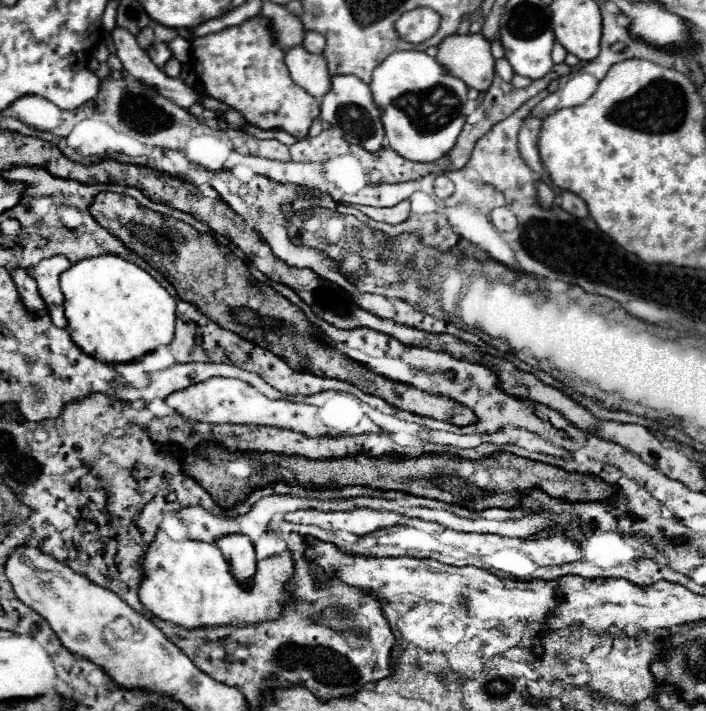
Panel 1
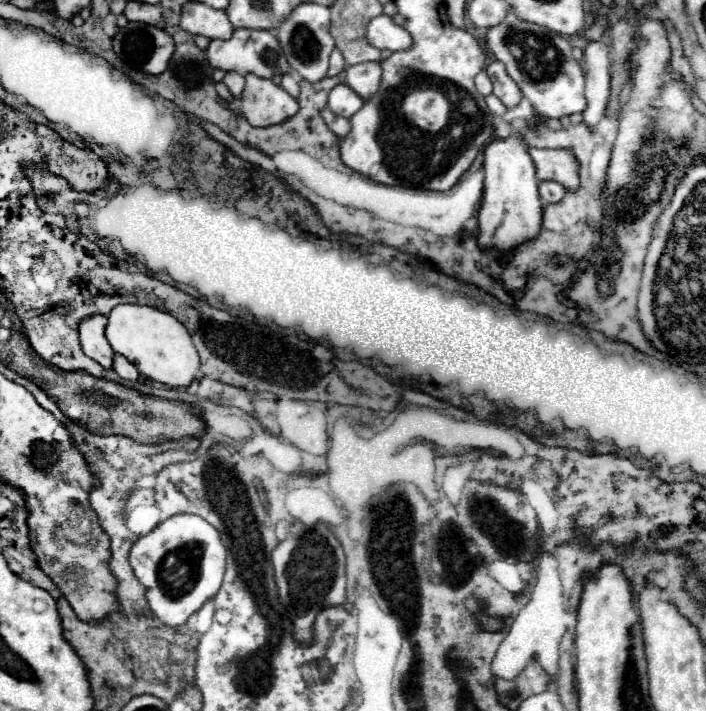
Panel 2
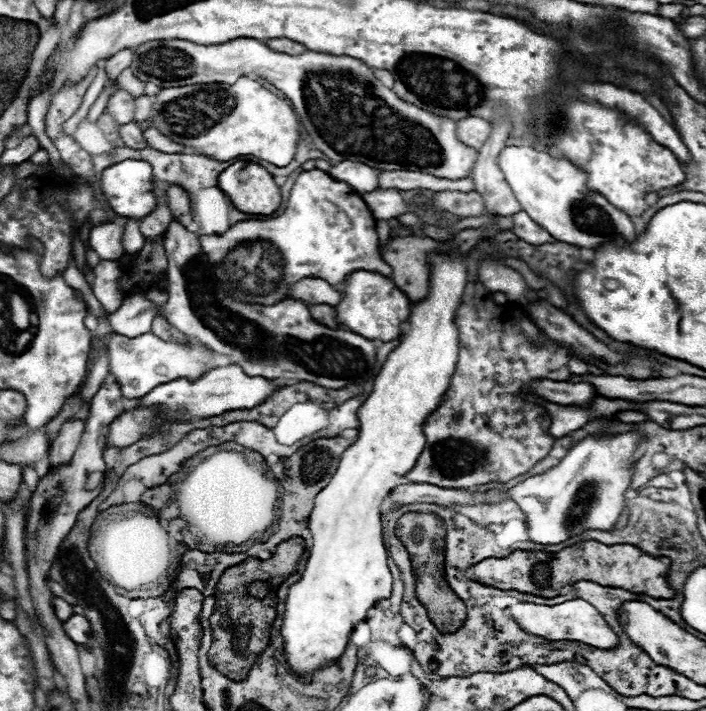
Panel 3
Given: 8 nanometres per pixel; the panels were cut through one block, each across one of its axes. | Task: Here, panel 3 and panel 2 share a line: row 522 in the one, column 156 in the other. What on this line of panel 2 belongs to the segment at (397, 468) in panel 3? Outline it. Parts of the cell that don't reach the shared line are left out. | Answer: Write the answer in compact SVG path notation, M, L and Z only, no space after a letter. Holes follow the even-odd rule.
M120 304L116 306L110 314L108 314L108 324L106 324L106 338L112 346L114 352L122 354L126 360L130 360L132 364L136 362L136 368L142 376L146 378L152 378L156 382L162 382L166 386L172 386L172 388L180 388L180 386L188 386L196 374L198 374L198 368L200 368L200 358L198 358L198 352L194 348L194 342L192 342L192 336L190 332L174 318L170 316L168 312L162 312L162 310L156 310L152 306L140 306L140 304Z

